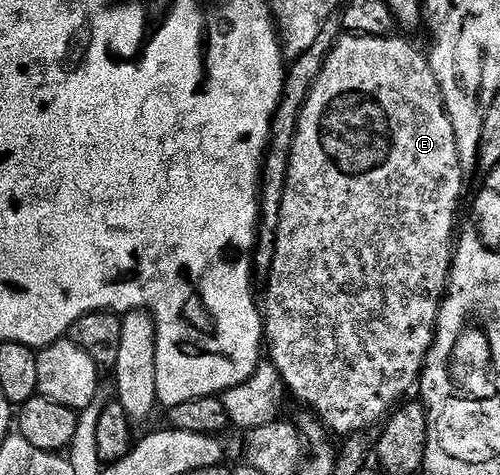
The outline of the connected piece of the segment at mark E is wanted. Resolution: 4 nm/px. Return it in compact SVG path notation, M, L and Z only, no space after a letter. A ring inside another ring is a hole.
M352 34L342 35L337 45L331 50L311 94L301 111L299 118L299 130L295 134L295 146L291 150L291 170L287 170L287 190L283 194L283 215L279 217L279 230L277 231L277 245L275 246L275 262L269 271L269 278L264 285L265 300L263 296L263 340L267 345L268 359L277 368L281 376L281 383L301 404L310 408L312 415L320 420L326 429L333 432L345 432L344 434L361 434L372 424L380 425L406 399L409 391L414 391L415 385L420 381L421 372L425 368L425 360L433 348L433 341L437 334L437 316L441 312L441 301L444 300L449 286L449 272L453 269L453 254L455 251L455 232L453 227L457 224L457 203L461 200L461 187L465 184L465 176L461 173L463 161L459 154L459 146L455 142L455 126L451 126L451 118L445 109L443 94L439 82L429 65L428 55L422 53L413 44L400 40L397 34L388 36L354 36Z

